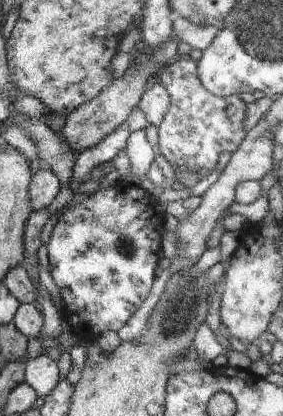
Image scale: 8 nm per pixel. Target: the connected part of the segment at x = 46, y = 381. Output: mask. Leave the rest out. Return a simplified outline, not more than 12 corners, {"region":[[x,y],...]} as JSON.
{"region":[[47,354],[28,358],[25,381],[45,398],[58,385],[58,362]]}

